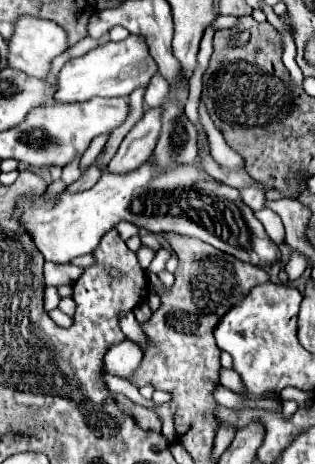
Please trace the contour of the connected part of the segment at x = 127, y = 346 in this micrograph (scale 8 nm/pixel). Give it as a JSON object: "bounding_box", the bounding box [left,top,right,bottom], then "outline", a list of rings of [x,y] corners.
{"bounding_box":[104,341,142,377],"outline":[[[122,341],[110,347],[104,355],[104,371],[118,377],[130,377],[142,359],[142,349],[136,347],[132,341]]]}

